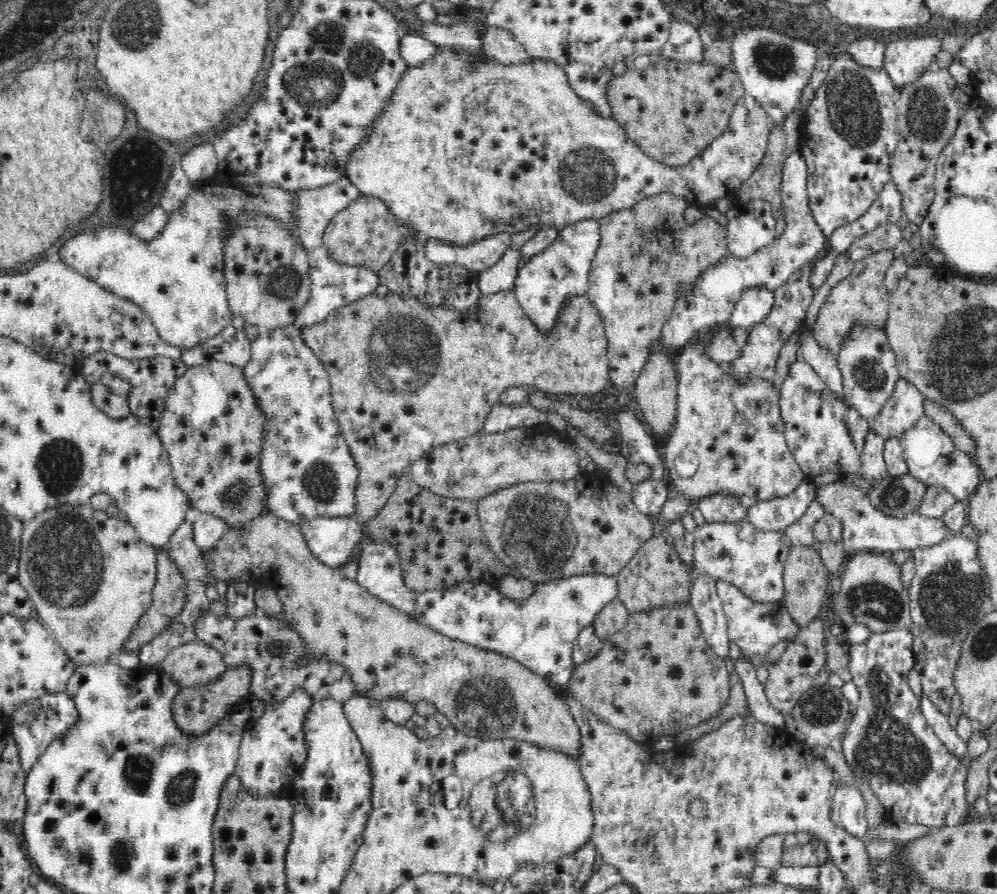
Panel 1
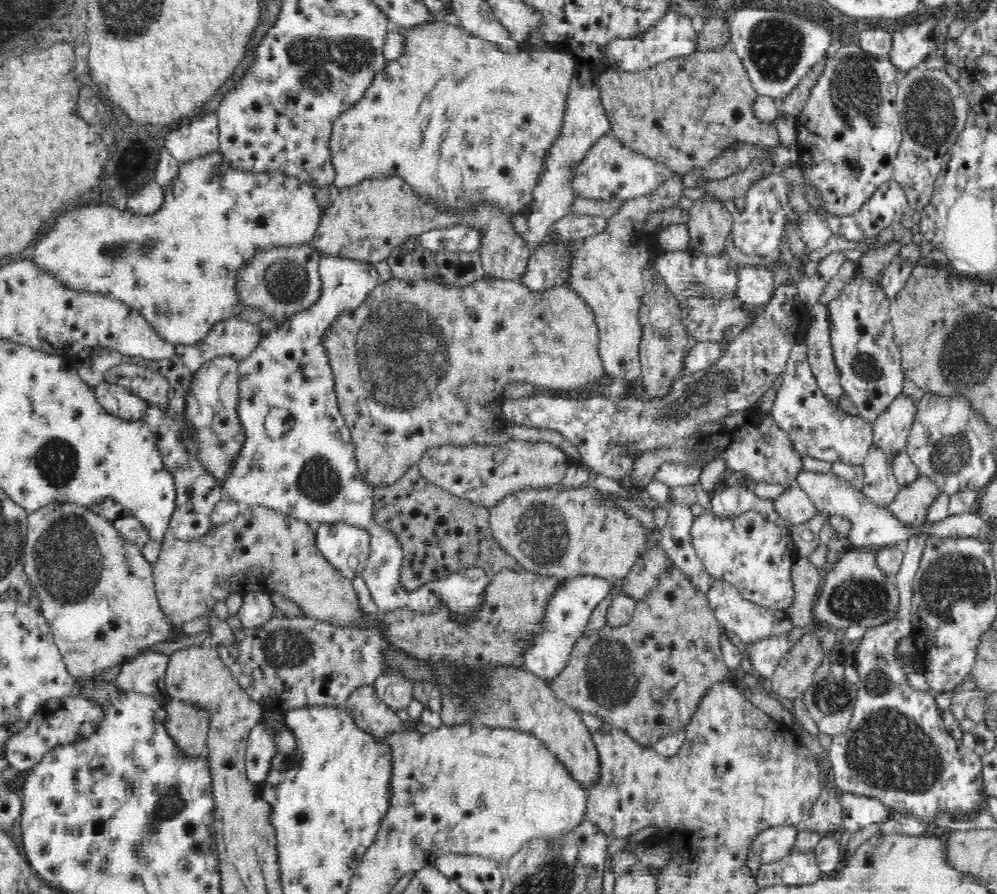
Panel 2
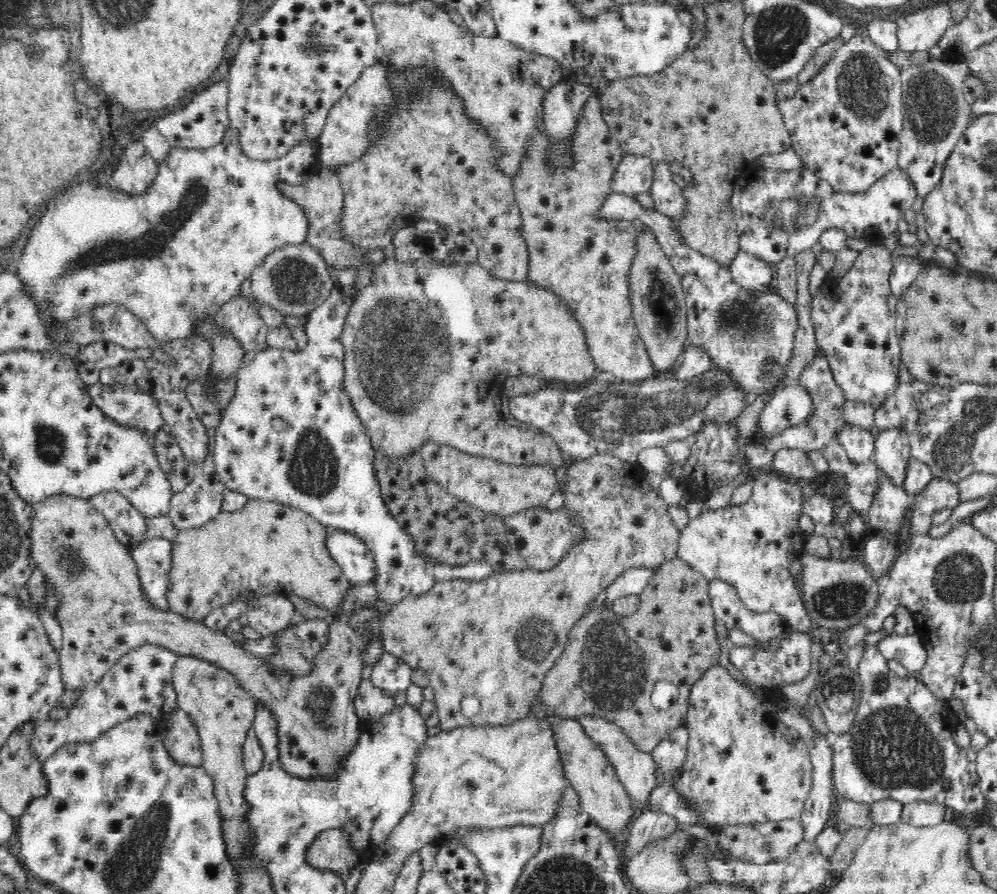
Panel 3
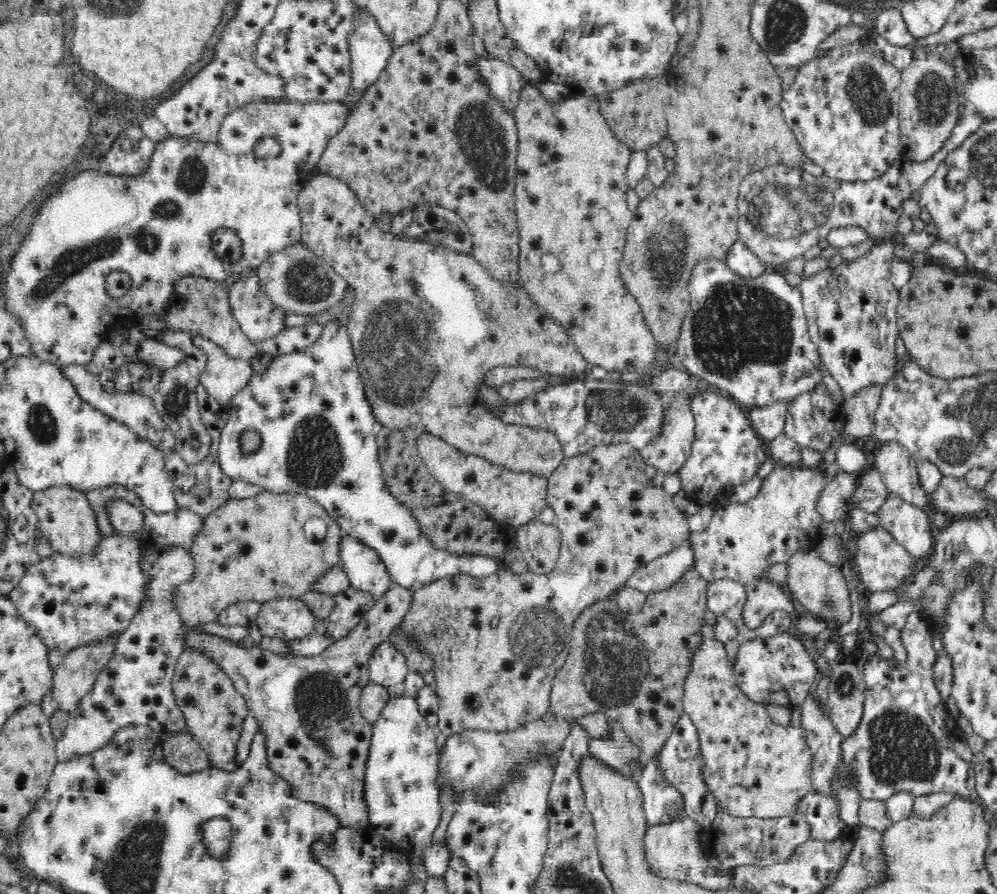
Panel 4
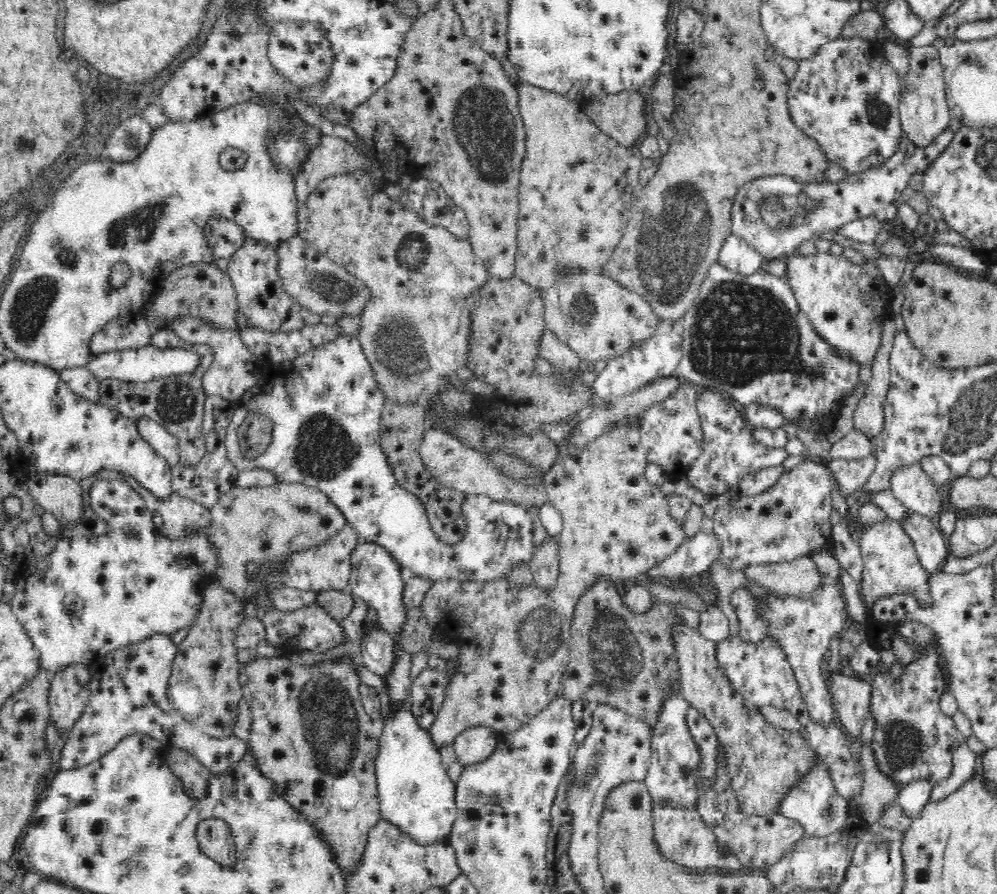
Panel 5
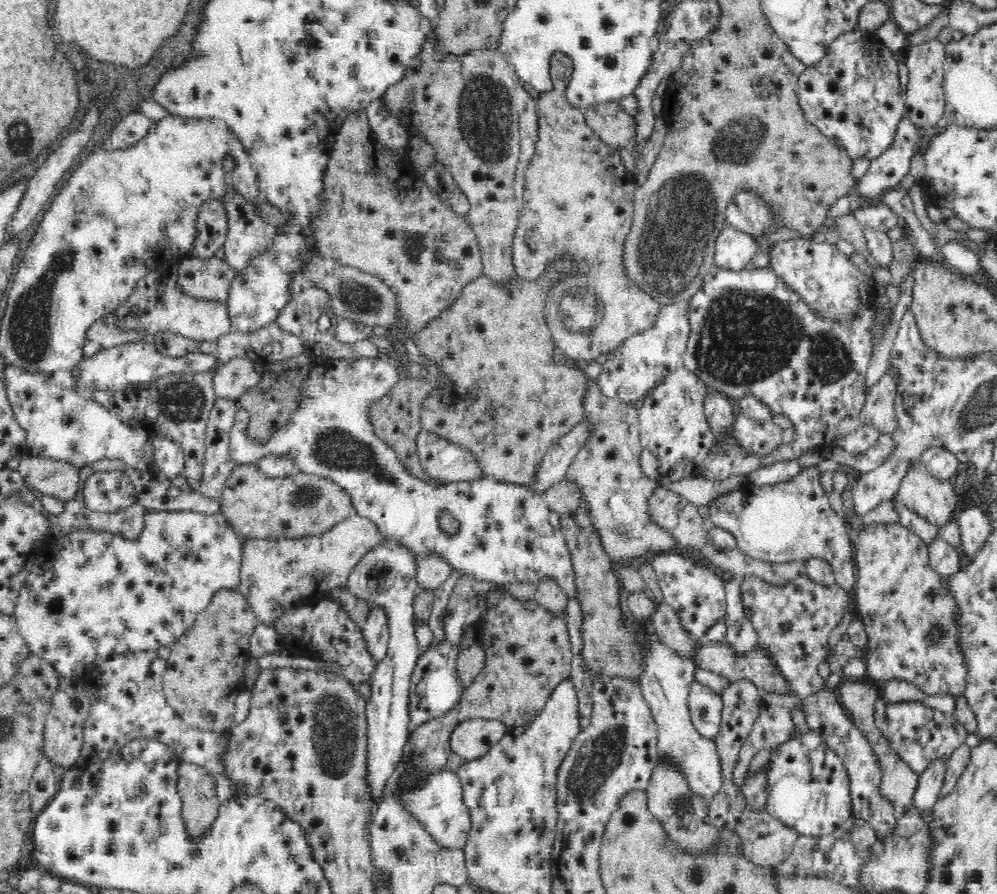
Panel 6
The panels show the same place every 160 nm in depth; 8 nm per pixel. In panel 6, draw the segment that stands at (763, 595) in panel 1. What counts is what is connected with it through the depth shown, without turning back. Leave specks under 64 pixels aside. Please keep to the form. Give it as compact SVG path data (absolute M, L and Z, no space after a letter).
M811 466L788 482L732 489L708 501L709 516L714 526L736 536L738 549L744 555L768 563L820 558L833 570L837 585L851 593L857 582L857 566L849 538L850 527L844 515L830 505L820 477L816 466Z

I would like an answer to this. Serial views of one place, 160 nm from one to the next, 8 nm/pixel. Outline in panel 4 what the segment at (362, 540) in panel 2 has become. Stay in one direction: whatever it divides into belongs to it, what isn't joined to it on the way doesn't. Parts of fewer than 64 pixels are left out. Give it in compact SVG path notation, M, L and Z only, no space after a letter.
M344 534L340 541L339 558L351 586L360 592L367 592L375 602L384 598L394 585L378 552L362 541Z

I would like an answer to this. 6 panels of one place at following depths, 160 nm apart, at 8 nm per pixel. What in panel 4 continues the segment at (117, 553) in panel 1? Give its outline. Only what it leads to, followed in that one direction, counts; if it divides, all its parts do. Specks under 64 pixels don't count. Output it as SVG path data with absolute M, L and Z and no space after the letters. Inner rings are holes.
M50 486L36 489L32 495L31 507L38 516L38 533L44 536L52 550L70 555L89 555L102 540L95 525L95 514L84 492L66 486ZM394 583L384 594L384 598L374 602L372 610L361 618L358 626L350 634L342 640L336 640L324 652L313 657L278 654L258 646L242 648L219 636L210 636L188 628L186 646L202 649L206 655L212 657L230 676L236 690L245 698L249 713L256 719L257 730L264 735L265 754L270 770L289 784L294 798L323 808L342 828L361 830L370 827L368 801L364 801L364 772L372 744L372 722L368 722L360 712L361 692L370 682L368 661L374 647L388 639L389 634L406 618L412 606L414 592L416 588ZM114 638L104 640L94 647L82 646L64 655L58 668L51 676L53 698L58 704L57 710L72 712L95 683L100 671L112 654ZM320 768L328 770L330 774L344 772L346 776L342 774L342 778L346 780L312 780Z

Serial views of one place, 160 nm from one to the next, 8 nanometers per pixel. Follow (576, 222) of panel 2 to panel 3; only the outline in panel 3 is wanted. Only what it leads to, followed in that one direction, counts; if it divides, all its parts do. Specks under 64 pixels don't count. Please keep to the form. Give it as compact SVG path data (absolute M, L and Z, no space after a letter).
M612 193L608 196L601 216L607 220L635 219L652 227L662 249L670 255L674 269L680 275L687 306L687 346L701 348L708 355L710 368L730 374L740 393L750 399L770 394L778 388L792 387L786 379L788 364L794 356L798 330L798 305L784 299L768 285L765 289L748 289L734 280L729 267L712 257L688 248L669 227L668 218L658 209L643 208L635 196Z

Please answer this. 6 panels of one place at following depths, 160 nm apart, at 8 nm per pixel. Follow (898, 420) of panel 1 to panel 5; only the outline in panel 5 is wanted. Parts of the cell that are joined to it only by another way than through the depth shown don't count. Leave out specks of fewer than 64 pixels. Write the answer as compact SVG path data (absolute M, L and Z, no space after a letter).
M920 463L899 469L890 479L894 496L910 512L937 520L942 513L942 492L921 468Z

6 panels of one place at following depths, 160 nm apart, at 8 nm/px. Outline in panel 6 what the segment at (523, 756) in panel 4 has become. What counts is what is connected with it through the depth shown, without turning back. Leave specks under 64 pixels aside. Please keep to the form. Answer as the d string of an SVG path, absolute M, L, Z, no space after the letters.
M475 718L458 721L449 734L449 748L463 761L474 760L504 738L511 728L500 720Z

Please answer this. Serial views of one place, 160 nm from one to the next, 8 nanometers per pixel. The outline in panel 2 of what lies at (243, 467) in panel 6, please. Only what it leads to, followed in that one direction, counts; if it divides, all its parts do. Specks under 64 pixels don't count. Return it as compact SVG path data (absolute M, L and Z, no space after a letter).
M262 505L249 506L242 514L225 523L213 523L211 529L198 538L174 539L168 530L160 550L158 564L153 565L153 581L162 611L176 625L192 622L195 618L213 611L218 602L224 602L230 594L242 597L248 592L284 593L302 607L304 616L344 626L357 619L359 608L352 580L347 580L340 571L326 560L316 545L317 532L310 523L288 516L276 509Z

